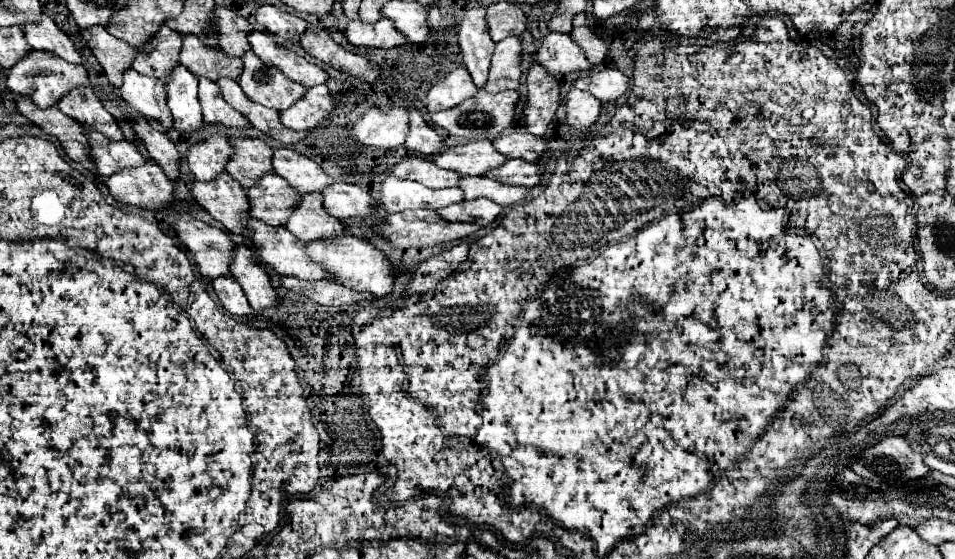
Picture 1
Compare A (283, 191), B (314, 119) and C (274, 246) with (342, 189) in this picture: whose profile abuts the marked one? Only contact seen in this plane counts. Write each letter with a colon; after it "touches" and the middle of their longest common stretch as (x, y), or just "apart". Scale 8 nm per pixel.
A: apart
B: apart
C: apart

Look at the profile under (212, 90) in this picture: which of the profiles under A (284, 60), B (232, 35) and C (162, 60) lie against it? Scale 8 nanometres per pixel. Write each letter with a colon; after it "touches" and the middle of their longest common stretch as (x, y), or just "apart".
A: apart
B: apart
C: apart

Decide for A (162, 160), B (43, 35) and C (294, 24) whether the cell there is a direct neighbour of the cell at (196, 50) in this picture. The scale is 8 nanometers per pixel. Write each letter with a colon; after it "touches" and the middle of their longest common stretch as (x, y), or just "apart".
A: apart
B: apart
C: apart

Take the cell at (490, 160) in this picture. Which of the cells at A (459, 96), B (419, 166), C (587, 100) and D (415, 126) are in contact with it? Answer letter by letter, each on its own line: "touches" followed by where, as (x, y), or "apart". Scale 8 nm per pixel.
A: apart
B: touches (446, 168)
C: apart
D: touches (441, 151)

